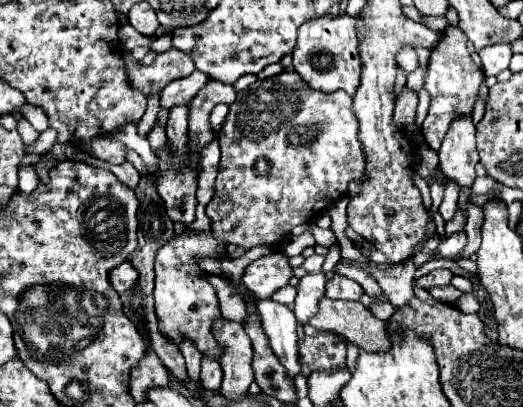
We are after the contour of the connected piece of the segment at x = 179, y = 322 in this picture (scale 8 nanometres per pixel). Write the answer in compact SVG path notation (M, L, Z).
M214 139L201 152L201 173L198 179L196 192L196 220L188 224L188 232L174 236L168 244L160 248L156 254L156 288L154 288L154 300L156 300L156 318L160 320L160 332L172 340L172 344L182 344L184 340L190 340L196 344L196 348L202 352L202 356L208 356L210 360L220 362L222 346L212 336L212 320L220 316L218 310L218 296L214 286L206 280L206 272L194 262L196 258L222 258L226 254L228 244L220 244L212 236L212 222L206 216L205 208L214 195L214 185L221 157L218 139Z

